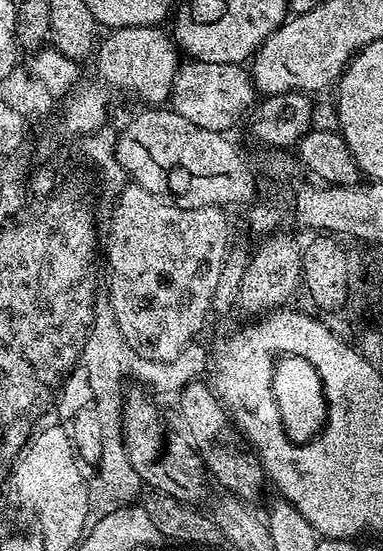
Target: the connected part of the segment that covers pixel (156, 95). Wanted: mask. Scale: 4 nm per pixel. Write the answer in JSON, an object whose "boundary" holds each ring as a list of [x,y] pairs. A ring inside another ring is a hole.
{"boundary":[[[135,25],[113,29],[103,34],[94,53],[96,73],[112,89],[133,93],[148,107],[160,107],[169,100],[178,68],[175,41],[163,28],[155,25]]]}

